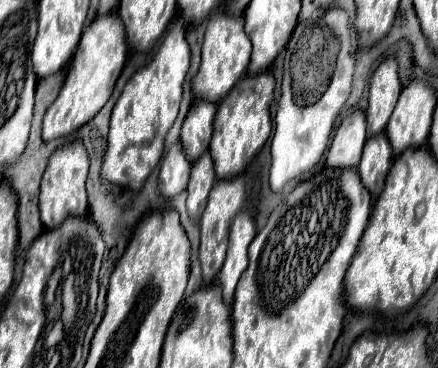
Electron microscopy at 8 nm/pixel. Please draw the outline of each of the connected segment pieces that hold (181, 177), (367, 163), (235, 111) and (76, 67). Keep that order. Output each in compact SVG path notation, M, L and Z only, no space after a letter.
M181 144L171 146L163 160L161 160L161 172L159 172L159 192L165 198L173 198L179 192L187 188L191 174L191 162L181 150Z
M381 132L381 134L369 138L365 144L365 150L363 150L361 164L359 164L359 176L361 176L361 182L365 184L365 188L375 198L383 192L391 162L393 162L393 150L391 150L387 136Z
M269 72L245 76L237 82L237 88L233 88L233 92L229 92L229 96L219 104L213 122L213 138L209 144L209 154L213 156L217 180L241 174L271 136L273 122L269 106L273 100L273 90L275 78Z
M115 12L97 16L97 20L91 22L91 26L85 28L81 36L81 44L71 60L69 74L65 78L65 84L57 100L45 112L43 140L55 140L67 136L79 130L83 124L87 124L109 100L115 82L123 70L125 58L127 58L127 42L125 42L125 30L121 18Z

